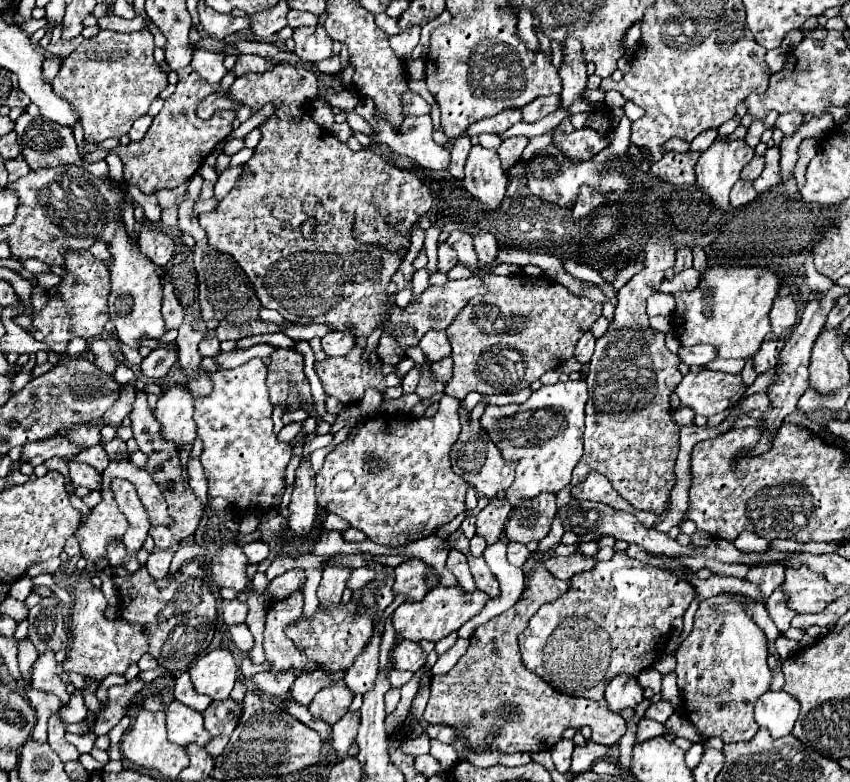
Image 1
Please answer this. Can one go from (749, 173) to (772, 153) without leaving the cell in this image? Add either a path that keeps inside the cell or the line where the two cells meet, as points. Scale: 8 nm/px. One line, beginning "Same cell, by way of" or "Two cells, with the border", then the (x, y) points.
Two cells, with the border (752, 182), (754, 182), (762, 174), (762, 171), (764, 170), (764, 156)

